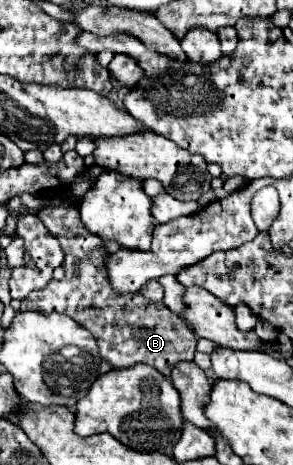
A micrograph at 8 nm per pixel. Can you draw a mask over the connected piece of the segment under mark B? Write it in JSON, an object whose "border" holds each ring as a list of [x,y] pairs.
{"border":[[[51,206],[51,208],[43,208],[37,216],[45,222],[47,228],[61,228],[55,234],[55,238],[61,242],[61,248],[65,252],[65,260],[61,264],[65,270],[65,278],[51,280],[43,290],[31,292],[25,300],[21,300],[21,312],[45,312],[45,314],[59,312],[59,314],[71,316],[93,334],[93,338],[99,344],[101,358],[111,362],[113,368],[129,368],[143,362],[143,364],[155,366],[163,376],[169,376],[177,362],[193,360],[197,336],[195,332],[189,330],[183,318],[173,314],[163,302],[151,302],[143,298],[141,292],[127,292],[127,296],[115,296],[111,282],[107,282],[107,256],[111,254],[105,250],[105,240],[101,236],[95,236],[81,226],[77,206]]]}

